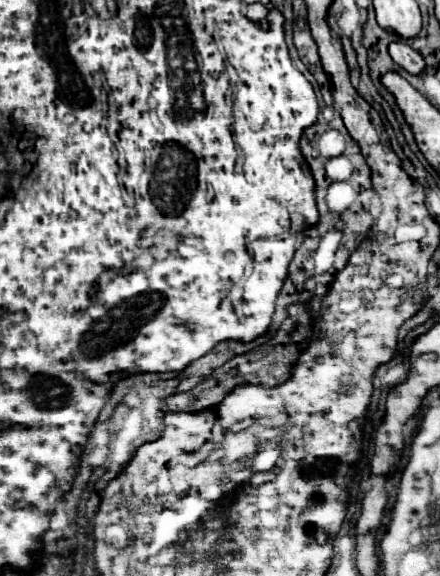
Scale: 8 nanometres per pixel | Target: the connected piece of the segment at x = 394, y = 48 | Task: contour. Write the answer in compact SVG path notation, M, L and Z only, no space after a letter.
M394 41L388 45L388 53L394 59L394 63L398 63L402 69L406 69L412 75L422 73L424 69L424 59L420 57L418 51L414 51L408 43L402 41Z

